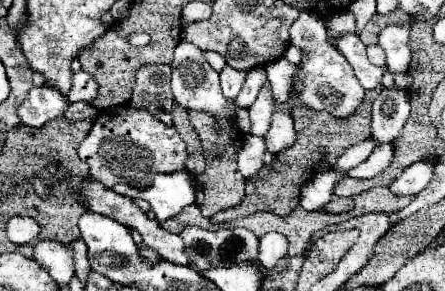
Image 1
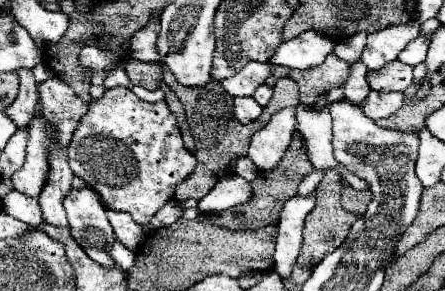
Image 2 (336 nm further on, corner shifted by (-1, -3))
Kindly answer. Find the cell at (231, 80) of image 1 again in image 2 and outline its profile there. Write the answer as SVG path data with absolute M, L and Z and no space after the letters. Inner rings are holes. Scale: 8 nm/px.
M246 96L246 98L234 98L234 110L236 110L236 118L240 124L248 124L252 120L256 120L262 112L260 104L252 98L252 96Z

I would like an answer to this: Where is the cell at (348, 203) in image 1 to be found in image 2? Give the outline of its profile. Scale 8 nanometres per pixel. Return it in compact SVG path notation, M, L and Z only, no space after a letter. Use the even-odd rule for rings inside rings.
M346 186L346 190L342 190L340 198L342 198L342 208L346 212L354 212L356 216L362 216L366 212L366 206L372 200L372 192L370 190L354 190L352 186Z

